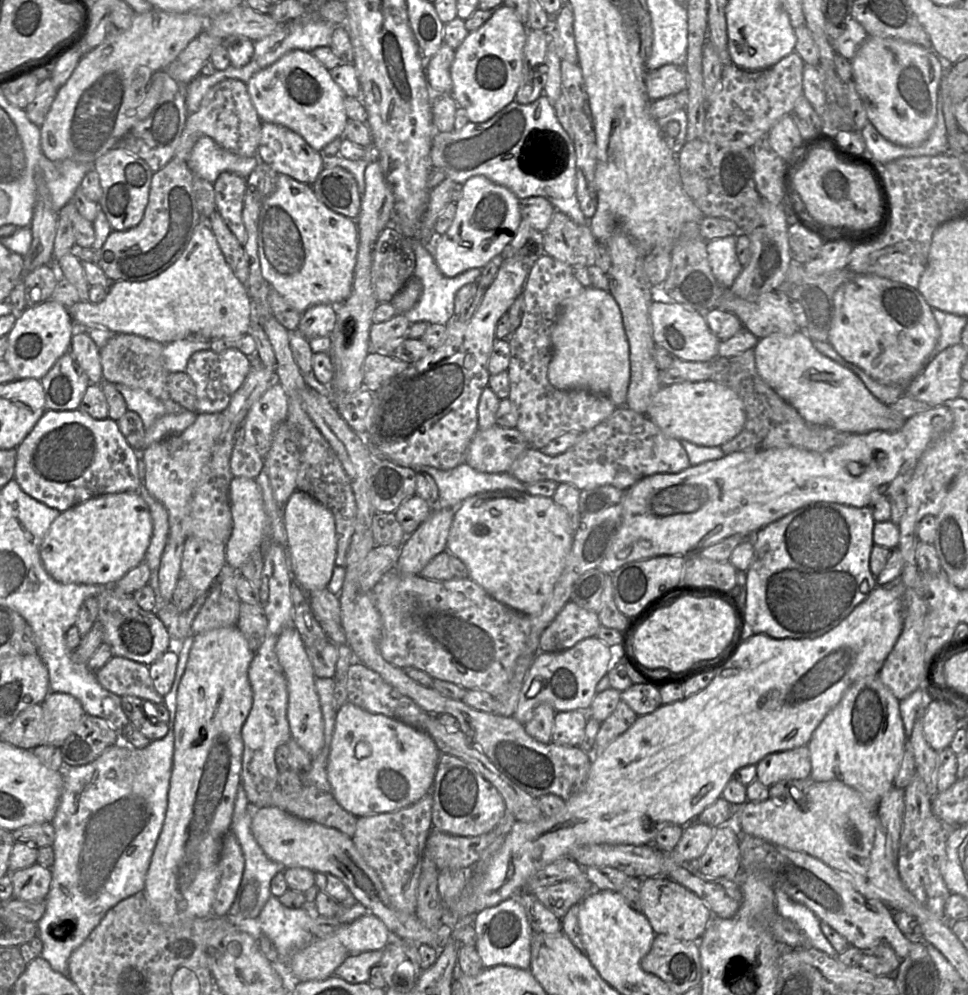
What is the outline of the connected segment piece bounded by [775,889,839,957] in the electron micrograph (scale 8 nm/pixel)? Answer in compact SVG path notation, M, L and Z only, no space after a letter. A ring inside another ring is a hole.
M775 889L775 905L779 915L792 921L807 936L811 947L830 957L839 955L823 934L821 920L809 908L793 901L780 889Z

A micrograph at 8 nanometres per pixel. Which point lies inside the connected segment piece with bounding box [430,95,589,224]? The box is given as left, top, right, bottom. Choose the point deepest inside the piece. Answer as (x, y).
(523, 147)

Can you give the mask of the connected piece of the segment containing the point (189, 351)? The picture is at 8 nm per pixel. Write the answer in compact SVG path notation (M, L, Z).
M186 338L164 344L163 358L167 371L186 372L190 357L199 351L210 350L209 342L204 338Z

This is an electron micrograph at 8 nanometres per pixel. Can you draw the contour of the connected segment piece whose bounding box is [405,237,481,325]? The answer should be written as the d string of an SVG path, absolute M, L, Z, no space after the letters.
M414 240L414 251L416 265L413 276L418 278L423 286L421 297L416 306L405 313L409 321L414 324L417 322L426 322L429 324L446 325L453 317L455 317L455 295L458 290L466 284L475 284L480 277L481 269L472 268L454 277L444 276L438 269L432 254L432 245L428 246L418 240Z

